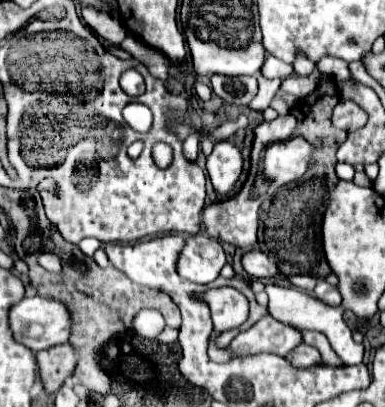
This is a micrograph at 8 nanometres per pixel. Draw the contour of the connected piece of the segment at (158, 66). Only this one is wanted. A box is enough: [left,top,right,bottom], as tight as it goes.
[122,36,168,78]

